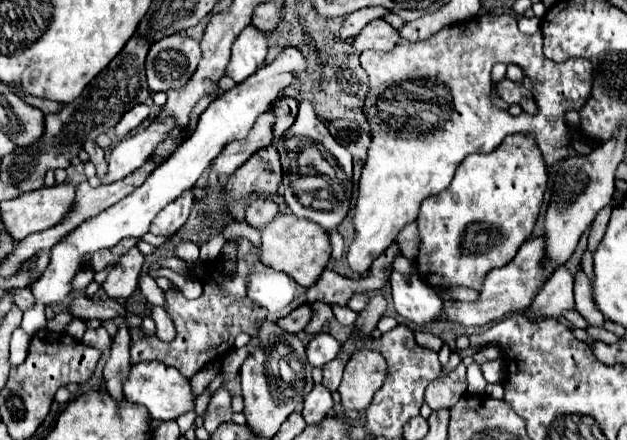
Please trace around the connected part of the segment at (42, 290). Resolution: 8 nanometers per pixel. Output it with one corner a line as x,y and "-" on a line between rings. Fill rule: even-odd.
287,48
285,52
279,54
279,58
273,64
269,64
265,68
259,68
249,80
243,80
233,90
221,94
199,116
199,122
197,122
195,132
173,152
173,158
169,158
169,162
163,162
159,168
155,168
149,174
149,178
139,188
135,188
135,192
131,192
129,196
125,196
117,204
109,206
107,210
103,210
101,214
97,214
89,222
83,222
77,230
73,230
73,234
67,234
63,238
63,242
59,242
57,246
53,246
49,268
31,286
31,292
35,296
35,304
23,312
21,330
27,332
29,336
33,336
35,332
43,330
45,324
47,324
47,320
45,320
45,308
49,304
55,304
55,302
61,302
61,300
67,298
67,294
71,292
71,280
81,270
81,258
83,258
83,254
97,252
101,248
111,248
111,246
119,244
121,238
125,238
125,236
141,238
147,232
151,220
169,202
173,202
185,190
191,190
195,186
195,182
199,180
199,176
209,168
209,164
221,154
221,150
229,142
239,140
239,138
245,138
245,134
253,128
253,122
257,120
257,116
263,114
263,112
267,112
269,106
277,98
281,98
281,90
285,86
289,86
291,80
293,80
293,76
297,72
301,72
301,70
305,70
305,60
303,60
301,52
297,48

